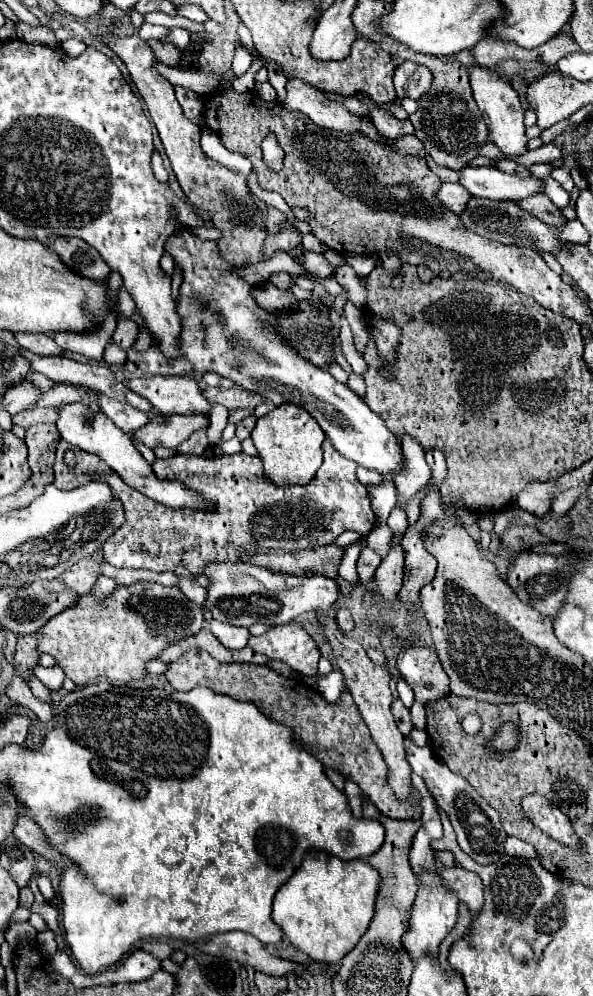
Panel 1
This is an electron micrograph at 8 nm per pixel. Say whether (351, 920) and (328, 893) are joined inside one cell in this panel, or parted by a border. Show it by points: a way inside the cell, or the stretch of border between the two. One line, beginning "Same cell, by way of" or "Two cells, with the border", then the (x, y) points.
Same cell, by way of (334, 916)

